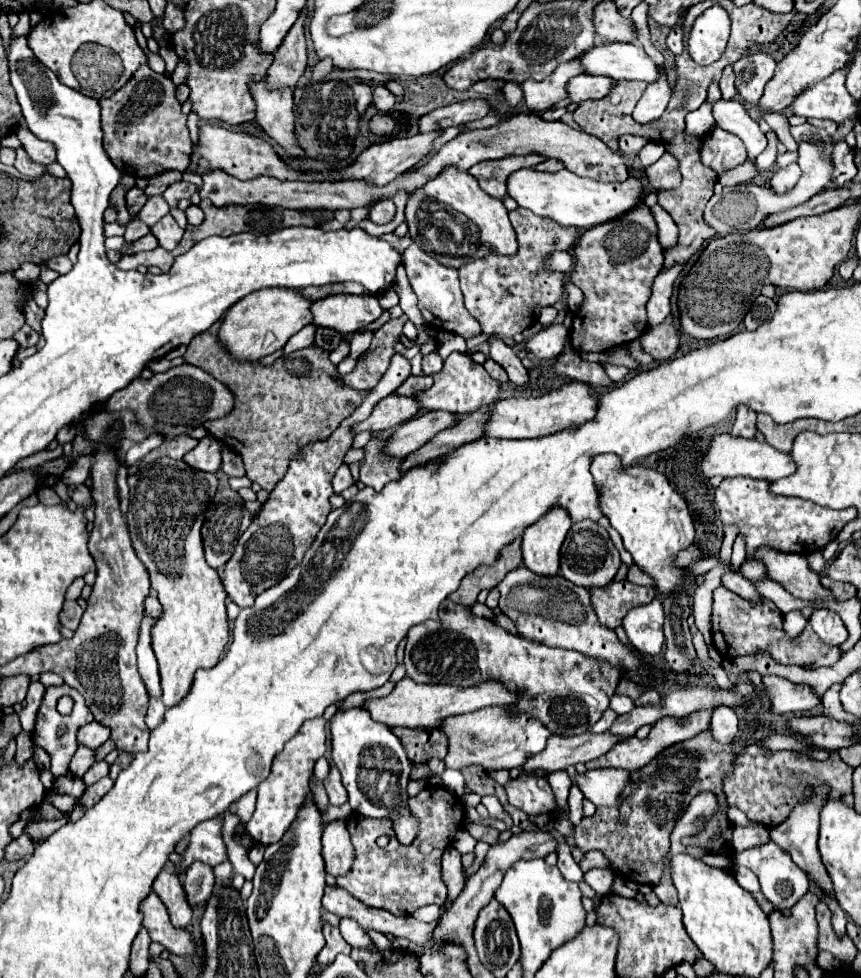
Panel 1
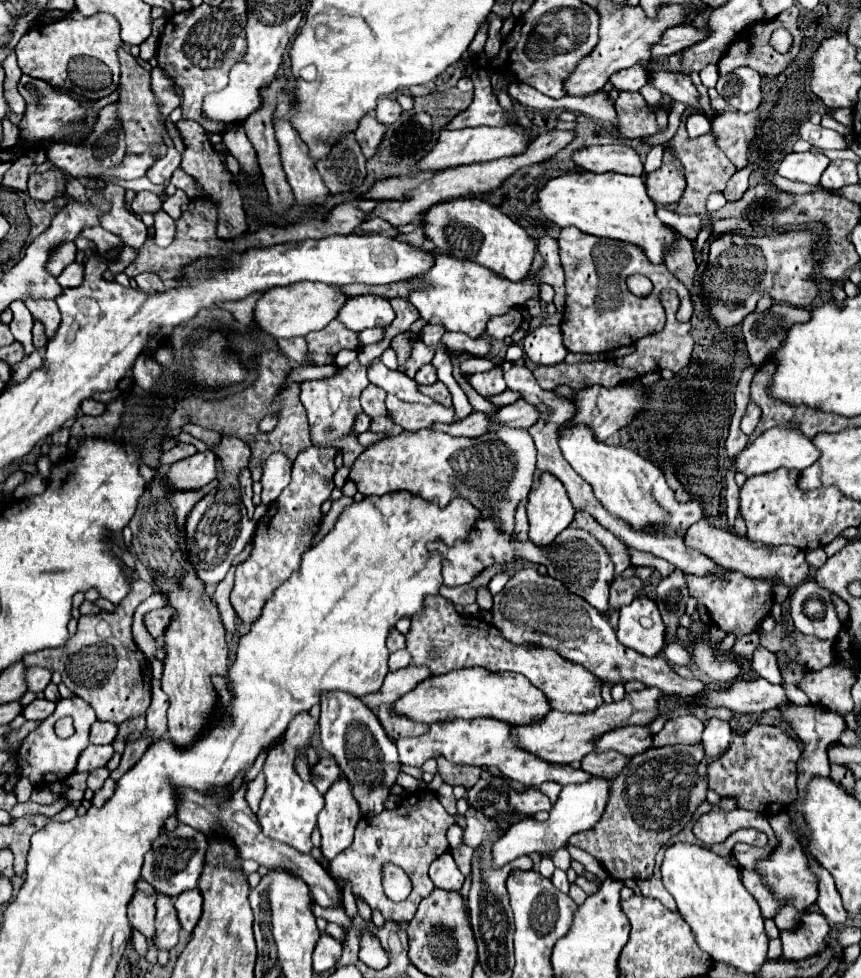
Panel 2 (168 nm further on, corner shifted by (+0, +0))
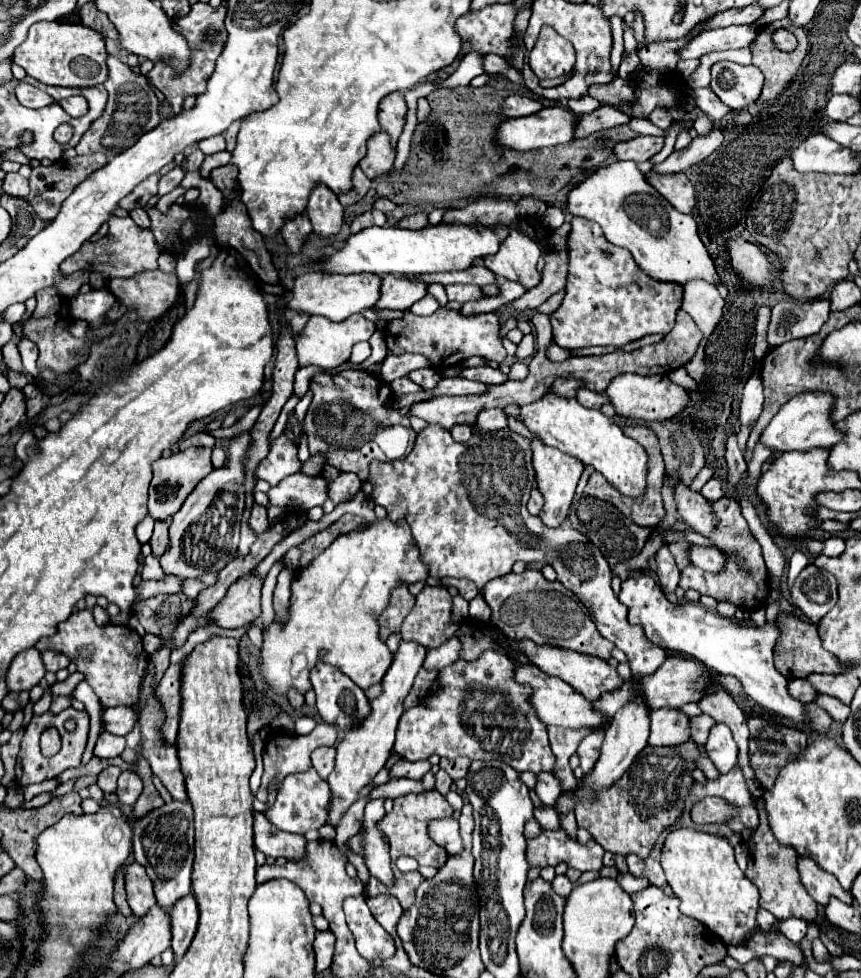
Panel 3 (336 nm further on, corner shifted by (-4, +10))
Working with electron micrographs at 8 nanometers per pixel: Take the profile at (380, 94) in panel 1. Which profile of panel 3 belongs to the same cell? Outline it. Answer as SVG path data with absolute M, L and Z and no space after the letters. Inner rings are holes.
M402 92L388 94L386 98L380 100L380 106L378 106L378 122L380 122L380 128L390 136L390 140L394 144L398 144L398 138L400 138L400 134L404 130L406 112L408 112L408 106L404 102Z

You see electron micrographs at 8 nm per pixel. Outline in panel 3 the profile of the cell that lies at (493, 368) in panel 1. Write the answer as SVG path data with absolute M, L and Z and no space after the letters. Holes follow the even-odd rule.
M474 366L474 368L466 368L462 372L462 378L468 380L476 380L476 382L484 382L484 384L502 384L508 376L502 374L498 368L490 368L490 366Z

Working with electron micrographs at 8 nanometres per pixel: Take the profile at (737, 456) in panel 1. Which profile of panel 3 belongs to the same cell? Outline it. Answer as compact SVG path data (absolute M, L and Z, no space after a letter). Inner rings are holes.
M804 392L794 398L790 398L778 414L772 418L772 422L766 426L762 432L760 440L764 446L774 448L778 452L788 452L788 450L812 450L812 448L832 448L836 442L840 442L842 434L836 430L834 420L832 420L832 408L834 408L834 398L828 392Z

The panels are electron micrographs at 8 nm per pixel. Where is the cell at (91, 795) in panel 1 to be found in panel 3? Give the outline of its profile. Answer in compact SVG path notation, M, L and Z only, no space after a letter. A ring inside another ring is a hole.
M122 772L118 778L118 802L120 806L134 806L134 802L138 800L138 796L142 794L142 780L138 774L134 772Z

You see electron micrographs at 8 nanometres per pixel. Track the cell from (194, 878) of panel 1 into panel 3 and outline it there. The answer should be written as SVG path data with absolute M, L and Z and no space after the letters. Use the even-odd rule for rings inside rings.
M192 894L180 898L180 902L176 902L176 906L172 906L170 910L170 922L172 922L172 944L170 948L174 950L174 960L178 962L184 952L188 950L194 932L196 932L196 924L198 924L198 906Z

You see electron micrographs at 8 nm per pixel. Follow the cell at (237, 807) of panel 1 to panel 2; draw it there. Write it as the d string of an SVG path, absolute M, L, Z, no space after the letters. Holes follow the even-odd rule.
M258 774L254 780L250 780L246 784L246 802L248 802L248 806L250 806L252 812L258 810L262 794L264 794L264 776Z

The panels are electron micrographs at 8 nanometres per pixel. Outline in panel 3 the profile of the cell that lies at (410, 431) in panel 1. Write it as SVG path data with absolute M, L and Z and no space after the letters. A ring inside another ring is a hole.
M492 408L492 410L484 410L478 414L478 430L484 432L496 432L496 430L504 430L508 426L508 416L504 414L502 408Z

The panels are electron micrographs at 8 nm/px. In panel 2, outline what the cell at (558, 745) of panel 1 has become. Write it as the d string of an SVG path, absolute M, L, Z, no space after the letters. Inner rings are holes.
M628 726L628 728L616 728L612 732L606 732L604 736L598 736L594 740L596 752L616 750L624 756L636 756L644 750L648 750L652 744L652 734L646 726Z

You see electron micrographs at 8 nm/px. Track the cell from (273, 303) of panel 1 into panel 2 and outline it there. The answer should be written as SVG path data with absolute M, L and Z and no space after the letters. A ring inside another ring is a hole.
M300 282L290 284L288 288L270 288L258 298L254 306L254 322L258 324L260 330L274 336L276 340L306 336L308 332L322 330L326 324L330 324L344 302L346 296L338 290L338 286L318 282Z

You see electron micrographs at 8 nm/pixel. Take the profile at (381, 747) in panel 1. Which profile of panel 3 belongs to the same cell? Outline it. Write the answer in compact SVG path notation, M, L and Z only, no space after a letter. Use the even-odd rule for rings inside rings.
M318 662L312 668L310 682L316 692L316 708L320 712L320 718L340 730L350 730L350 728L358 726L370 712L368 698L364 696L364 690L360 686L356 686L340 668L334 668L332 664L326 664L326 662Z

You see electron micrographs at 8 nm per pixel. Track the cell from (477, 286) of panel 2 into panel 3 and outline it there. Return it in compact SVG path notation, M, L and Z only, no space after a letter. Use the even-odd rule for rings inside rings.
M472 284L446 286L446 294L448 294L448 300L458 300L458 302L468 302L468 300L482 298L480 286L472 286Z

